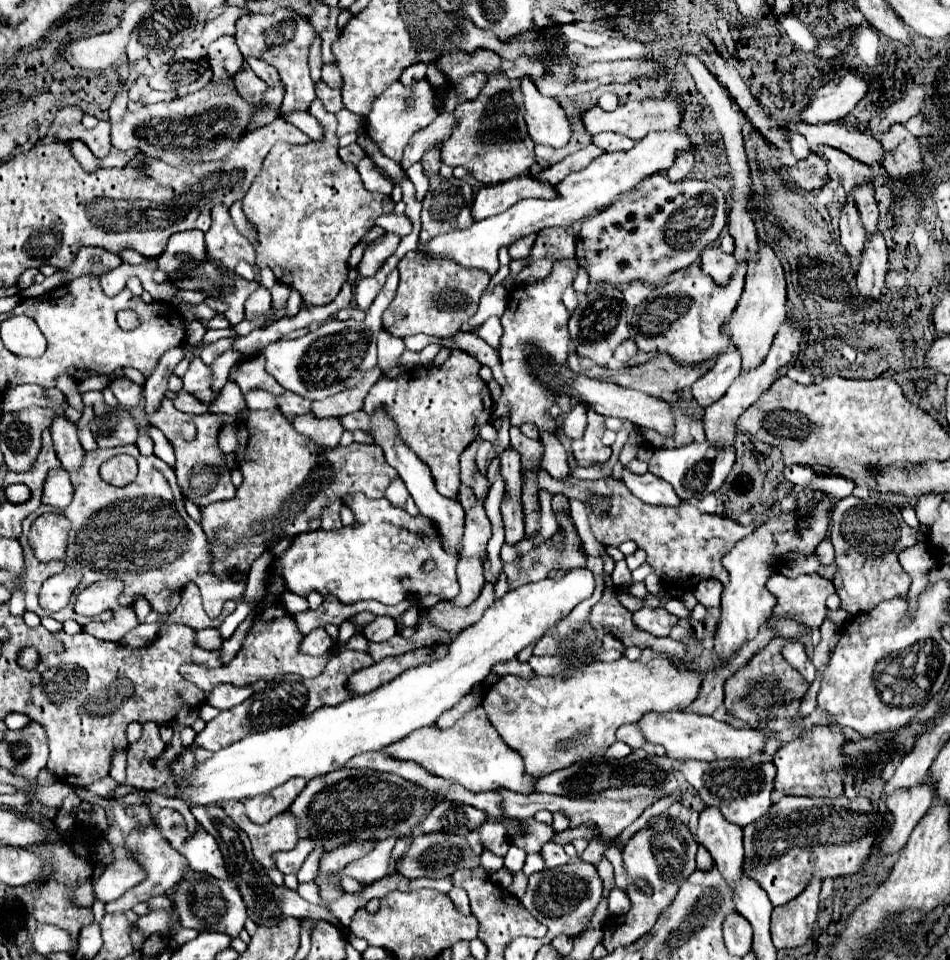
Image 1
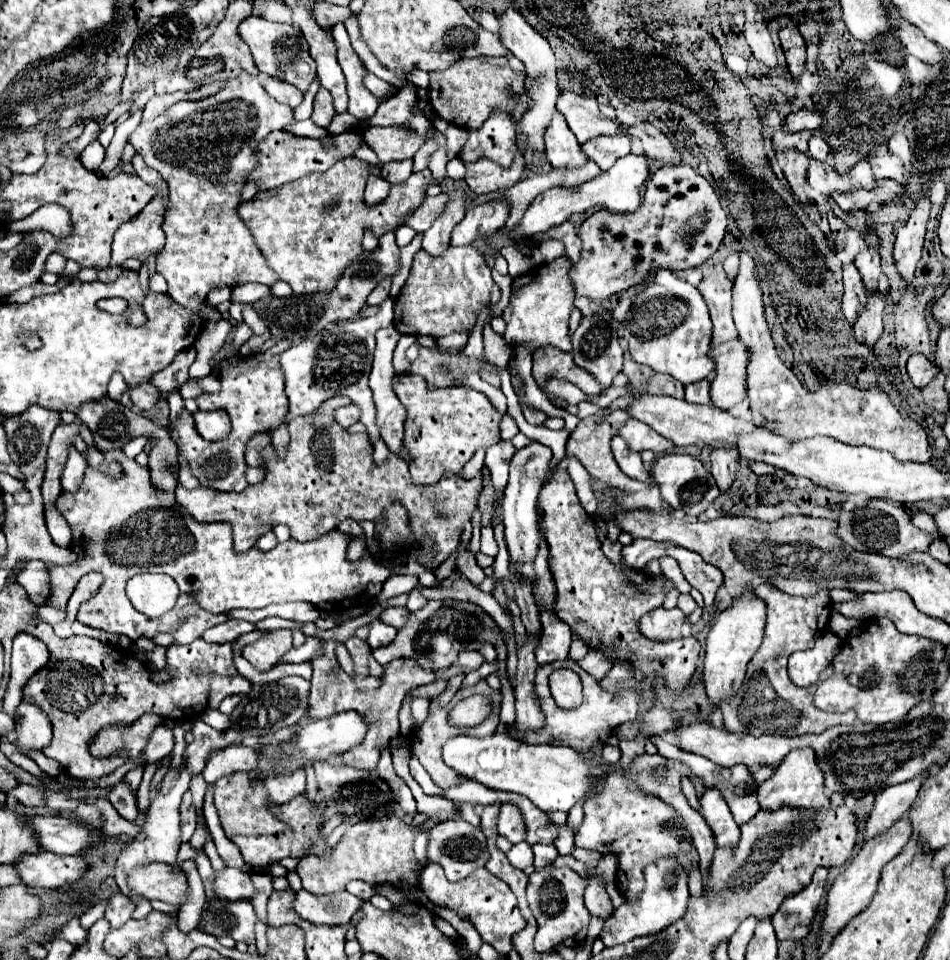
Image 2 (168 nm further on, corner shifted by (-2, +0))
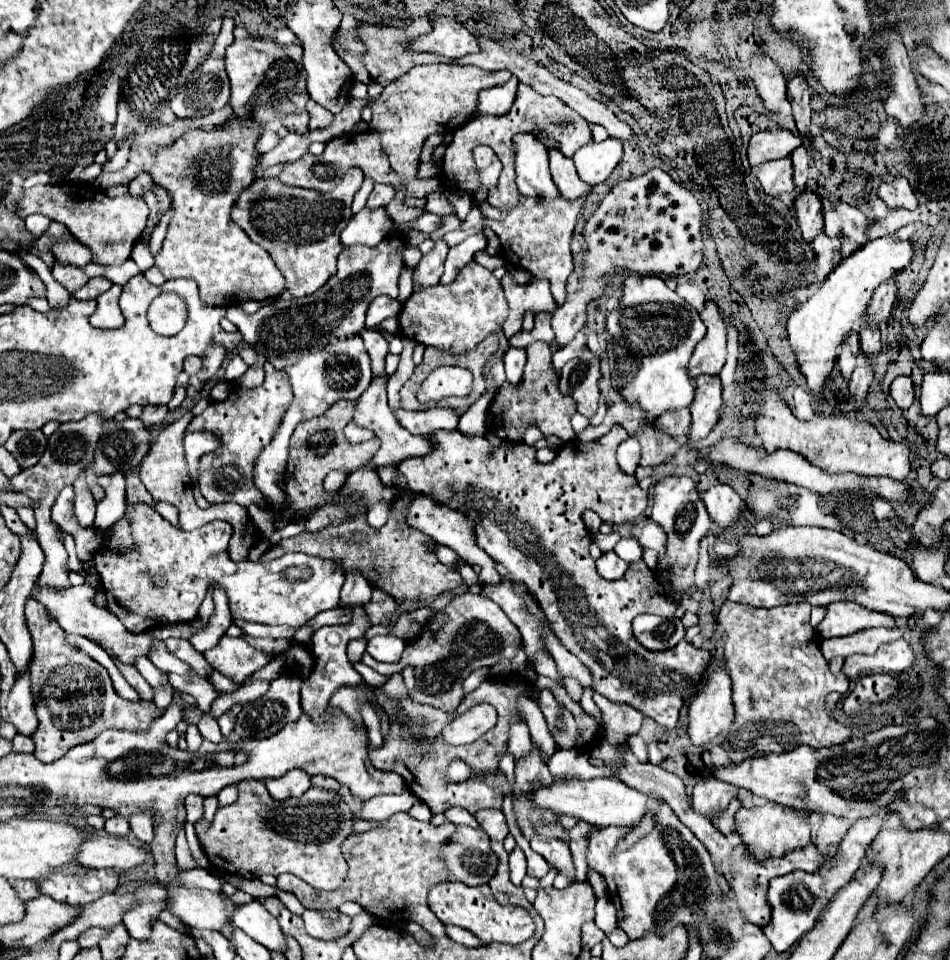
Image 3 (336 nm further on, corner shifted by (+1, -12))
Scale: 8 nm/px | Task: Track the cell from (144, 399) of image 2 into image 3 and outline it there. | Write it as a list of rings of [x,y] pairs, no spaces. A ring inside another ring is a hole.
[[[144,406],[144,414],[140,416],[140,420],[144,422],[146,428],[152,428],[156,424],[162,424],[166,414],[168,414],[166,406]]]

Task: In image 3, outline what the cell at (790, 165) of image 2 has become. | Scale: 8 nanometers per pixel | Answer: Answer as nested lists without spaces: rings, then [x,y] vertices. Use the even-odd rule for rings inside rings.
[[[804,190],[794,202],[794,212],[796,212],[796,220],[800,226],[802,238],[806,242],[812,242],[824,228],[820,198],[814,192]]]

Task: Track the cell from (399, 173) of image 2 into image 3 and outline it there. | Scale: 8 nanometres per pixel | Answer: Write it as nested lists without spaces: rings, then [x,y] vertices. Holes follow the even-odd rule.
[[[376,184],[372,194],[368,196],[368,208],[384,208],[390,200],[394,198],[394,190],[392,186],[386,186],[386,184]]]

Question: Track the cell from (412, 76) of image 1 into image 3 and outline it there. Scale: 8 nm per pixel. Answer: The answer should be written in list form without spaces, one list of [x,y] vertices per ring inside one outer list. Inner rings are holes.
[[[436,192],[426,196],[426,206],[424,206],[426,212],[432,212],[432,214],[438,214],[438,216],[446,216],[446,214],[456,214],[454,206],[446,200],[446,196],[438,196]]]

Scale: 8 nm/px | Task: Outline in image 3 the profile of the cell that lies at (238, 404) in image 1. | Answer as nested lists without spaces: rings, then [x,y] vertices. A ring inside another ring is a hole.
[[[194,432],[184,438],[184,450],[186,450],[186,460],[188,460],[190,474],[192,474],[192,482],[198,480],[200,456],[214,452],[216,448],[218,448],[218,438],[212,432]]]

